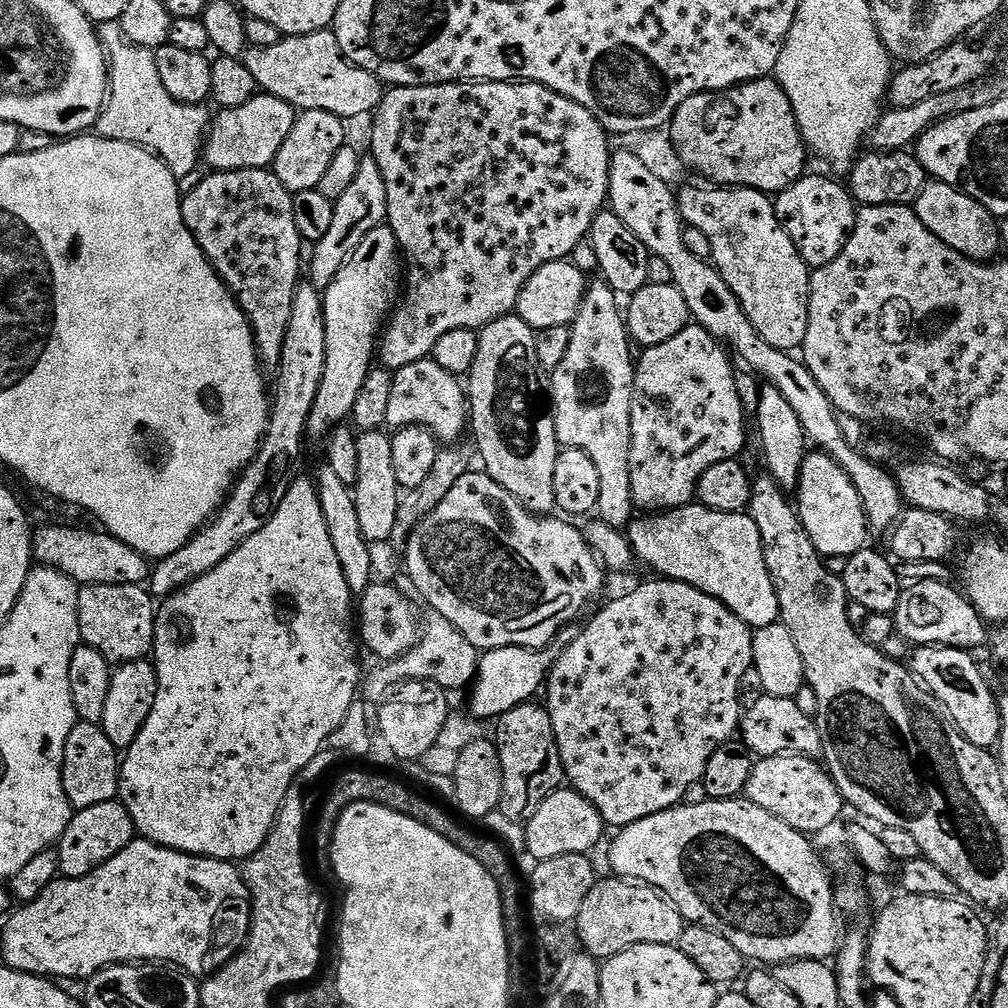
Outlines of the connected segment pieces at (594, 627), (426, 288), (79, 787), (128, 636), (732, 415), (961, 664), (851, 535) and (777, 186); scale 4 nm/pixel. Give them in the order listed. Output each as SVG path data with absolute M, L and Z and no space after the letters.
M652 578L649 584L640 584L633 592L628 592L625 596L620 596L617 600L612 600L572 641L568 644L568 649L561 654L557 660L551 665L550 671L546 677L546 693L548 692L548 700L546 699L546 707L550 714L550 722L552 723L552 729L554 730L554 738L556 739L556 745L558 746L558 754L560 755L560 761L564 767L564 775L567 783L571 785L575 791L581 792L586 799L592 803L598 810L598 814L604 820L605 825L611 826L613 829L619 830L628 824L638 822L642 818L646 818L650 814L658 814L662 810L667 808L674 808L677 804L681 803L685 799L684 796L692 787L699 785L704 779L706 774L706 762L710 762L710 758L714 754L714 750L718 750L723 744L729 743L737 735L742 719L742 704L740 708L740 683L744 680L744 675L749 675L750 669L753 667L752 663L752 637L754 635L753 629L748 625L743 624L741 620L728 607L722 602L718 602L710 594L706 594L702 590L698 590L694 586L690 586L686 582L681 580L669 580L667 578Z
M477 80L477 81L475 81L475 82L453 82L453 83L451 83L451 84L423 84L423 85L422 85L422 86L414 86L414 87L413 87L413 88L401 88L401 87L399 87L399 86L392 86L392 87L389 87L389 88L388 88L388 89L387 89L387 91L385 91L385 94L384 94L384 98L383 98L383 100L381 100L381 102L380 102L380 107L379 107L379 108L377 108L377 109L376 109L376 111L375 111L375 113L374 113L374 119L376 119L376 121L374 121L374 122L373 122L373 124L372 124L372 152L370 152L370 156L371 156L371 159L373 159L373 160L375 160L375 162L376 162L376 164L377 164L377 165L378 165L378 167L380 167L380 173L381 173L381 174L382 174L382 178L383 178L383 179L384 179L384 181L385 181L385 182L386 182L386 194L387 194L387 195L388 195L388 214L387 214L387 217L386 217L386 224L387 224L387 227L388 227L388 228L389 228L389 229L390 229L390 232L391 232L391 235L393 235L393 236L395 236L395 238L396 238L396 243L397 243L397 245L398 245L398 248L399 248L399 251L400 251L400 252L401 252L401 253L402 253L402 256L403 256L403 252L404 252L404 256L405 256L405 257L404 257L404 256L403 256L403 259L404 259L404 260L405 260L405 261L406 261L406 287L405 287L405 288L404 288L404 289L403 289L403 292L402 292L402 299L401 299L401 300L400 300L400 301L399 301L399 304L398 304L398 307L397 307L397 308L396 308L396 309L395 309L395 311L393 311L393 313L392 313L392 315L391 315L391 317L390 317L390 319L389 319L389 320L388 320L388 321L387 321L387 324L386 324L386 327L385 327L385 328L384 328L384 329L383 329L383 332L382 332L382 339L381 339L381 340L380 340L380 341L379 341L379 344L378 344L378 360L379 360L379 363L380 363L380 364L381 364L381 365L383 365L383 367L385 367L385 368L387 368L387 369L389 369L389 370L395 370L395 369L397 369L397 368L405 368L405 367L406 367L406 366L410 366L410 365L411 365L411 364L413 364L413 363L414 363L414 362L418 362L418 361L419 361L419 360L427 360L427 359L429 359L429 357L431 357L431 354L432 354L432 348L433 348L433 347L434 347L434 345L436 345L436 343L437 343L437 342L438 342L438 338L442 338L442 334L446 334L446 333L447 333L447 332L449 332L449 331L450 331L450 330L454 330L454 329L455 329L455 328L471 328L471 329L473 329L473 330L479 330L479 329L481 329L481 328L483 328L483 327L484 327L484 325L486 325L486 324L488 324L488 323L490 323L490 321L492 321L492 320L497 320L497 319L498 319L498 318L499 318L499 316L507 316L507 315L509 315L509 312L510 312L510 310L512 310L512 309L515 309L515 307L516 307L516 299L518 299L518 297L520 297L520 291L521 291L521 290L522 290L522 286L523 286L523 285L524 285L524 284L525 284L525 283L526 283L526 282L527 282L527 280L528 280L528 279L529 279L529 278L530 278L530 277L532 277L532 275L533 275L533 274L535 274L535 272L536 272L536 271L537 271L537 270L538 270L538 269L539 269L539 268L540 268L540 267L541 267L541 266L542 266L542 265L544 265L544 264L545 264L545 263L546 263L546 262L554 262L554 261L555 261L555 260L562 260L562 259L565 259L565 258L568 258L568 257L571 257L571 256L572 256L572 255L573 255L573 254L572 254L572 253L571 253L571 252L572 252L572 251L574 251L574 250L575 250L575 248L576 248L576 247L578 247L578 246L579 246L579 244L580 244L580 243L582 243L582 242L583 242L583 240L584 240L584 243L585 243L585 240L586 240L586 237L587 237L587 236L588 236L588 235L589 235L589 233L591 233L591 230L592 230L592 223L593 223L593 222L594 222L594 218L595 218L595 217L596 217L596 215L597 215L597 214L598 214L598 213L599 213L599 212L601 212L601 211L602 211L602 209L603 209L603 208L604 208L604 207L605 207L605 205L607 205L607 204L608 204L608 203L609 203L609 191L608 191L608 183L609 183L609 182L610 182L610 178L611 178L611 160L612 160L612 155L613 155L613 153L612 153L612 152L611 152L611 151L610 151L610 136L609 136L609 133L608 133L608 132L607 132L607 131L606 131L606 129L605 129L605 127L604 127L604 125L603 125L603 124L601 124L601 123L600 123L600 121L599 121L599 120L597 120L597 118L596 118L596 116L595 116L595 115L594 115L594 113L593 113L593 112L591 112L591 111L590 111L590 110L586 110L586 109L585 109L585 108L583 108L583 106L582 106L582 105L581 105L581 104L579 104L579 103L578 103L578 102L574 102L574 101L573 101L573 100L571 100L571 99L570 99L570 98L566 98L566 97L565 97L565 96L564 96L564 95L562 95L562 94L561 94L561 93L560 93L560 92L555 92L555 91L554 91L554 90L550 90L550 89L549 89L549 88L547 88L547 87L546 87L546 86L545 86L545 84L533 84L533 83L531 83L531 82L509 82L509 81L506 81L506 80Z
M77 722L66 738L64 751L64 789L73 809L98 806L107 800L117 799L120 791L121 757L118 749L106 738L100 724Z
M86 584L79 593L80 639L87 647L99 650L109 665L143 660L152 652L156 608L147 587L139 584Z
M689 323L687 328L684 328L678 334L674 334L674 338L670 338L661 344L645 347L641 352L644 353L641 356L639 353L638 359L635 361L636 377L632 383L630 490L632 491L632 503L637 509L644 508L640 510L651 510L653 513L659 514L668 512L672 508L682 508L686 504L693 503L696 500L696 487L702 478L702 474L706 474L706 470L710 470L710 466L714 466L718 462L735 460L741 455L739 452L744 448L744 404L740 401L739 390L736 389L736 376L732 373L732 364L728 361L729 353L726 351L725 345L715 336L711 336L699 324Z
M920 646L914 652L912 671L944 703L960 733L974 746L991 749L1000 738L1000 705L976 665L976 656L957 647Z
M819 450L809 451L800 471L799 492L800 521L804 523L810 542L814 542L821 556L847 558L869 543L870 525L864 513L864 503L862 498L858 498L854 482L850 482L846 470L840 468L835 458Z
M765 78L762 80L749 80L746 84L737 84L735 88L725 88L722 92L699 92L693 96L688 96L686 102L682 102L676 107L676 113L672 115L675 121L675 129L672 136L674 146L682 158L685 169L701 172L705 176L705 181L715 182L720 186L735 186L737 188L757 188L758 191L765 194L779 194L796 183L801 176L805 175L806 168L804 163L810 157L809 149L804 143L804 136L800 133L800 127L796 121L797 109L792 107L788 97L788 89L783 83L780 84L776 78Z

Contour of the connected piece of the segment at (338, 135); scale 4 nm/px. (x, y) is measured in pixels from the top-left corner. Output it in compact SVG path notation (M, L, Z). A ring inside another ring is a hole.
M309 108L301 111L286 142L282 142L282 150L278 150L274 161L274 171L282 186L286 186L293 194L311 188L319 189L322 178L326 175L326 169L334 159L334 154L338 154L338 150L345 147L344 124L345 121L341 117L326 110Z

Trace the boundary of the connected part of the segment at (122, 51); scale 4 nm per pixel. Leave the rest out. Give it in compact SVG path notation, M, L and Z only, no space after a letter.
M119 20L98 26L108 61L108 95L100 109L94 128L107 140L141 144L156 153L168 169L177 176L188 176L202 160L202 149L210 127L210 112L198 104L183 104L174 99L158 78L156 54L126 38Z

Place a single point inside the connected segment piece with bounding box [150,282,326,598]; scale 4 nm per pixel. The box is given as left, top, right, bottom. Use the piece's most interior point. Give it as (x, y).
(259, 489)

